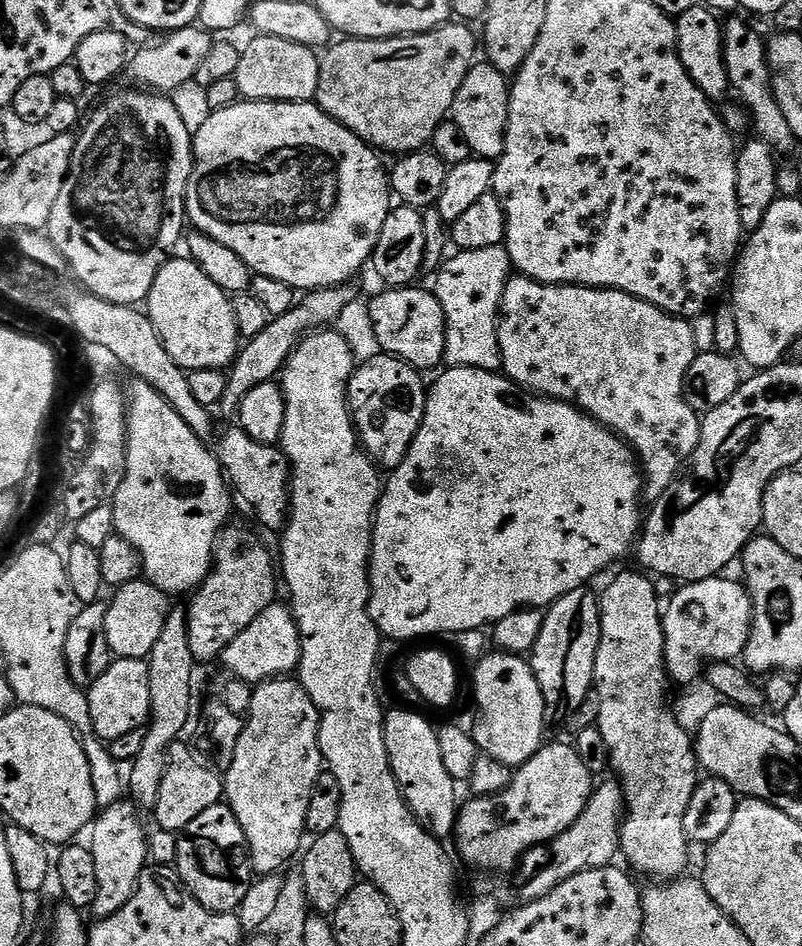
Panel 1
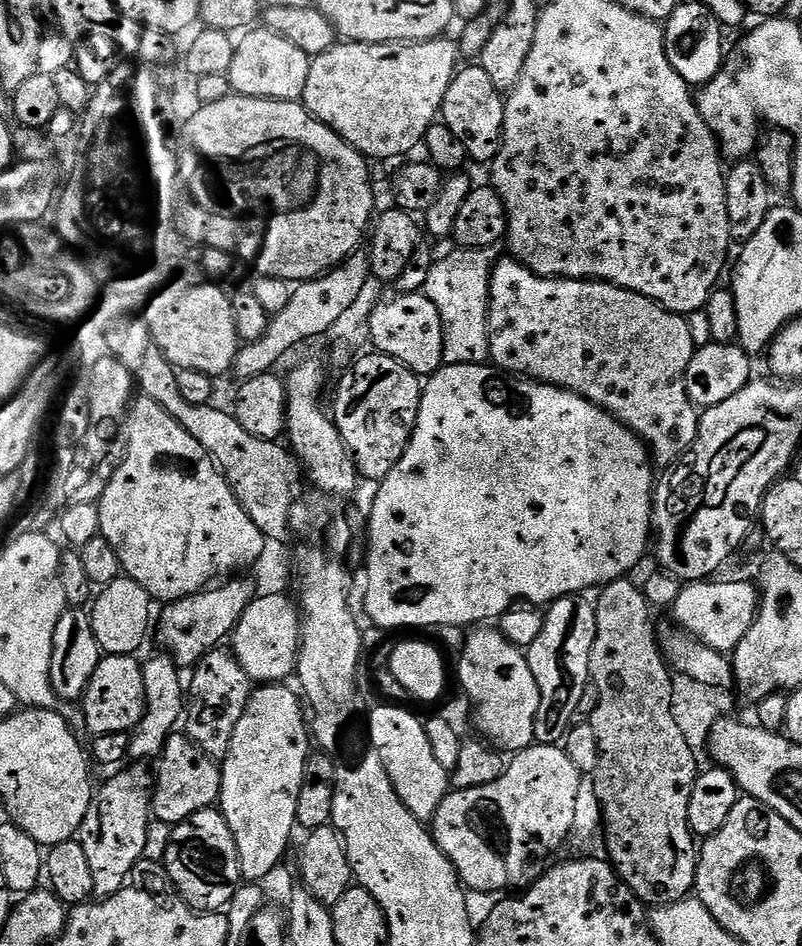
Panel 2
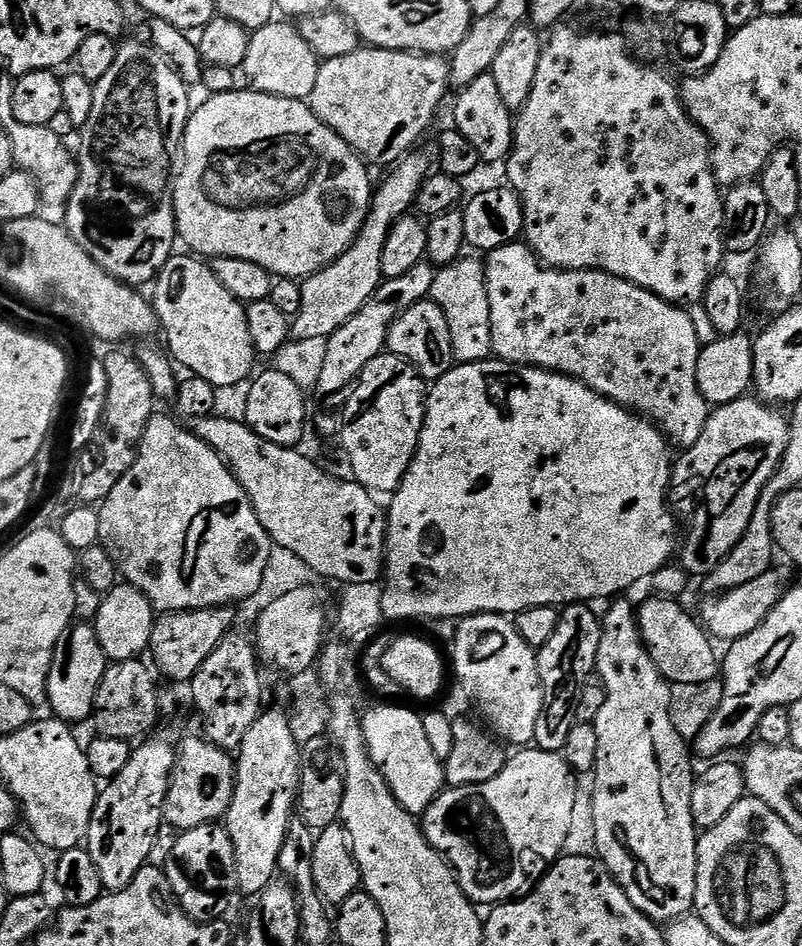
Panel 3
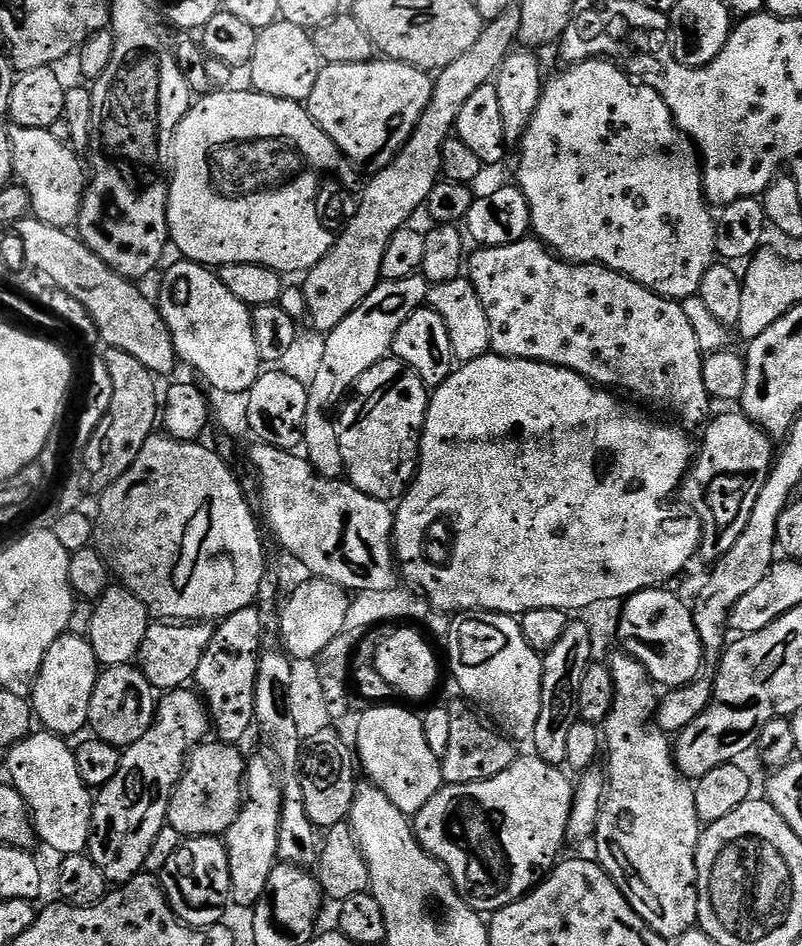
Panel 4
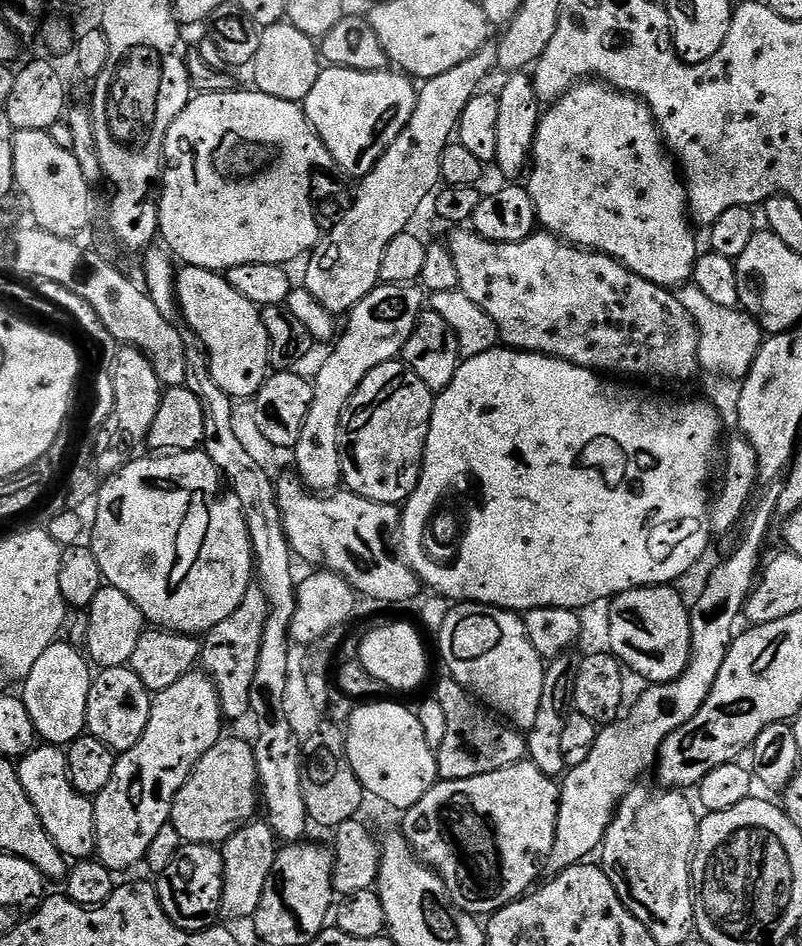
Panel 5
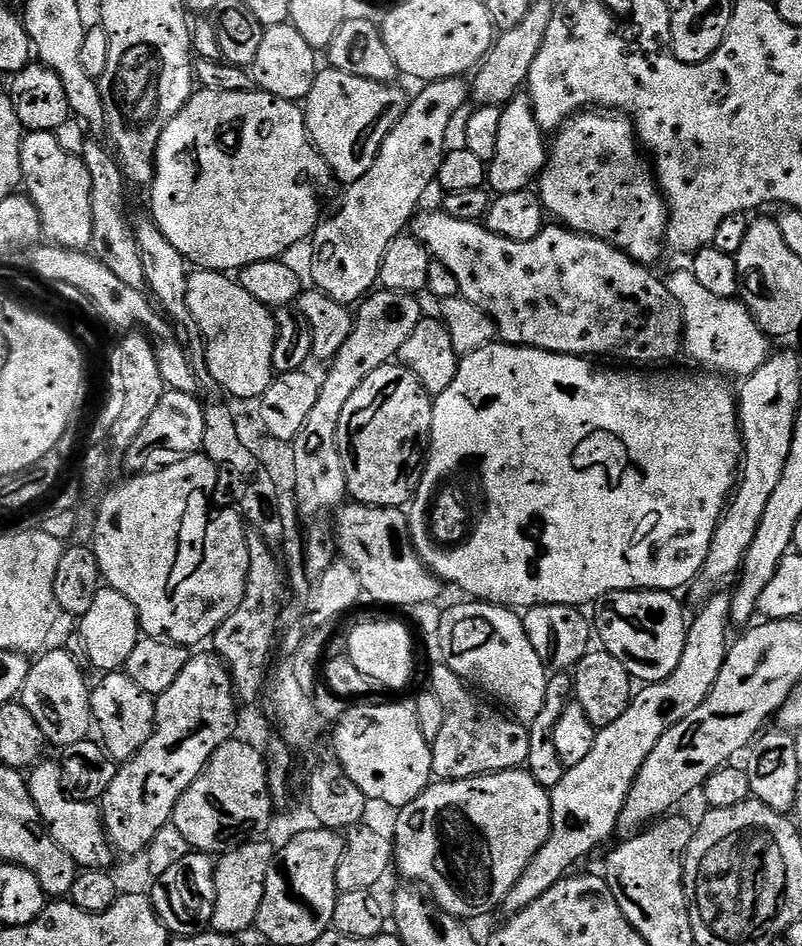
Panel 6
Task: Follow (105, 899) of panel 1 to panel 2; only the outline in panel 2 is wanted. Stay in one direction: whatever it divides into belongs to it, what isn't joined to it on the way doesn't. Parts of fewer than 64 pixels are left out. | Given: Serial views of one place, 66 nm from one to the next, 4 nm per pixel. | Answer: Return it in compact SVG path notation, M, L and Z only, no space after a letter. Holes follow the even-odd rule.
M128 768L117 774L113 780L99 785L94 796L94 806L82 822L78 839L90 858L90 870L94 873L96 896L103 898L118 894L128 883L136 863L144 859L146 834L153 819L152 791L154 780L144 768Z

